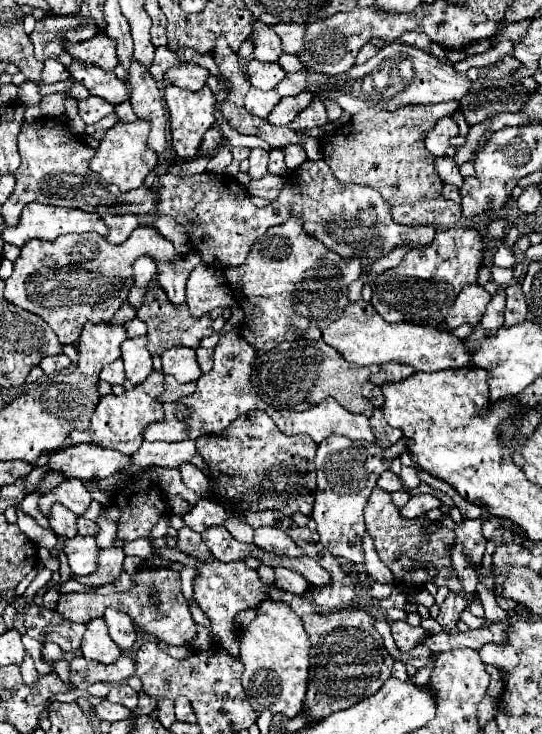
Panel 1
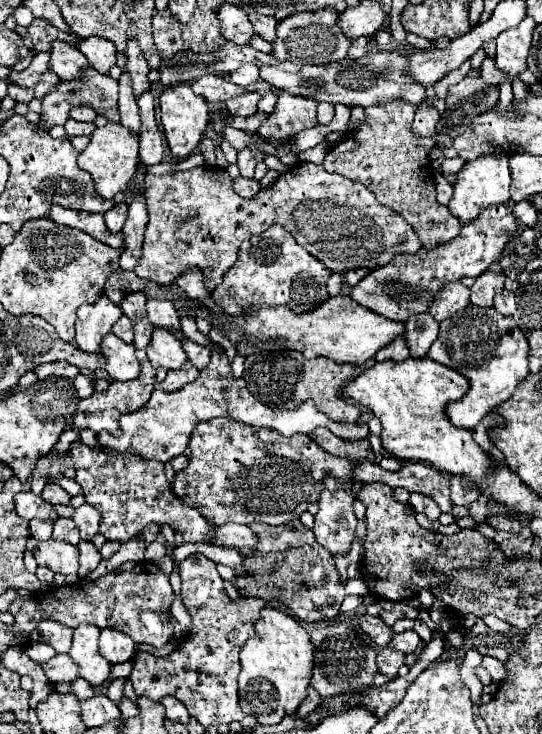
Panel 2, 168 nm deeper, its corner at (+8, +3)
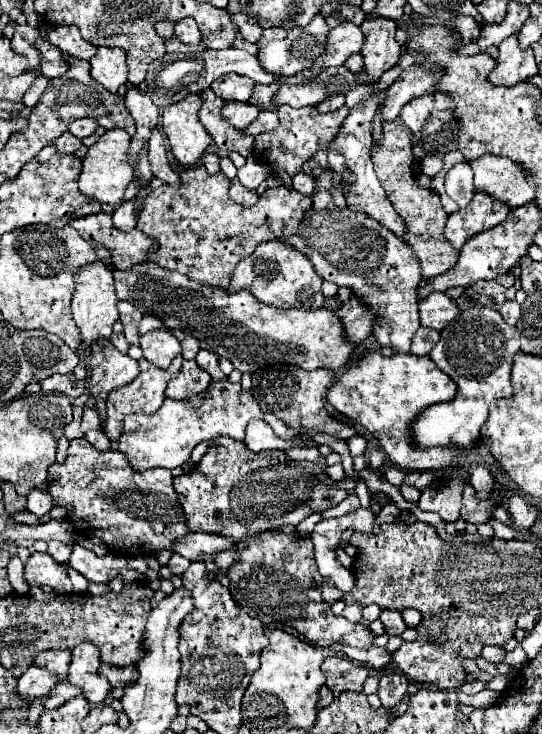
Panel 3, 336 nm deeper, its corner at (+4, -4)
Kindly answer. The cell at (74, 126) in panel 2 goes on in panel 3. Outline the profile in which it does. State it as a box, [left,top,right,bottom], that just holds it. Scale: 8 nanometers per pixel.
[55,131,81,155]

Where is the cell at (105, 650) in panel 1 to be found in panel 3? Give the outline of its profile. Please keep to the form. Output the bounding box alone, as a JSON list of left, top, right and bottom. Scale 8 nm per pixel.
[67,643,111,703]

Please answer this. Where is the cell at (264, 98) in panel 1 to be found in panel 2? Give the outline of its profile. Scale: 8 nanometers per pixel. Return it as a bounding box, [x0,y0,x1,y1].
[227,92,259,116]

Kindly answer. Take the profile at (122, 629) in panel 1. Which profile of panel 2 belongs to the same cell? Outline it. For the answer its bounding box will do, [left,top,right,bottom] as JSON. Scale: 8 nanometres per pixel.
[99,628,135,664]

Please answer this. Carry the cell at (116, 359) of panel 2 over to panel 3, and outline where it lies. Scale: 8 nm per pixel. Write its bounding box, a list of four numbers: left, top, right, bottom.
[89,339,139,401]

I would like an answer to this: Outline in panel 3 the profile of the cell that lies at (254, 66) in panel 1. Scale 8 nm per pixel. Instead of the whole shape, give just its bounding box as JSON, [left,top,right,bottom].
[211,75,255,103]

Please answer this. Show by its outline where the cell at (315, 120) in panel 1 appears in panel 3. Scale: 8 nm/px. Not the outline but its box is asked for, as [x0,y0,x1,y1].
[253,105,345,177]

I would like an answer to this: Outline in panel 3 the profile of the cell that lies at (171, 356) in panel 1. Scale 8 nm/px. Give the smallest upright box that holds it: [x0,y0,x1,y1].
[139,329,181,369]

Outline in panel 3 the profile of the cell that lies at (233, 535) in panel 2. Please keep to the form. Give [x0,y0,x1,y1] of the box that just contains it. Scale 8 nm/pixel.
[171,533,233,561]

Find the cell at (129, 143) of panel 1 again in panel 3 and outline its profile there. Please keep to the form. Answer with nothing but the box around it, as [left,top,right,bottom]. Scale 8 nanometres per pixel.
[79,129,133,205]

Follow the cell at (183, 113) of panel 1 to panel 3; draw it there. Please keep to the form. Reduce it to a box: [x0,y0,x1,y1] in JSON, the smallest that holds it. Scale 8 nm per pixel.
[163,93,211,165]

